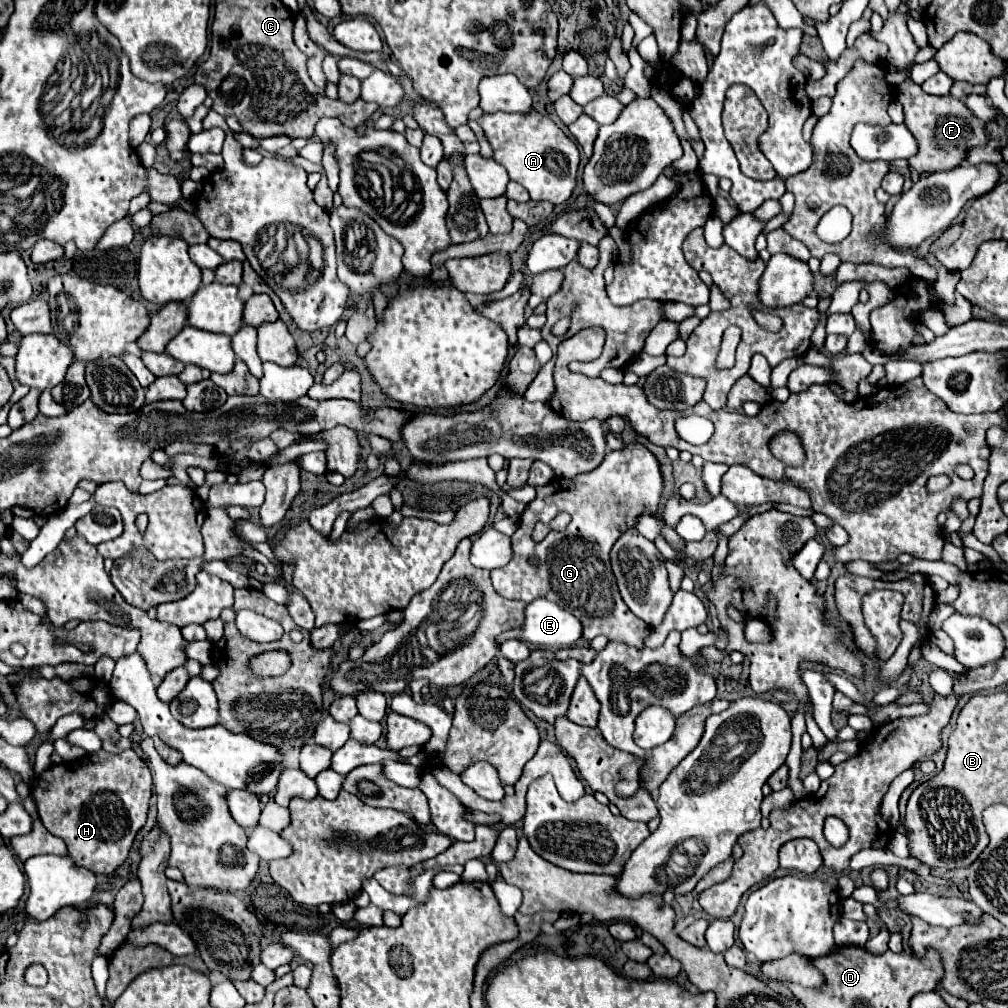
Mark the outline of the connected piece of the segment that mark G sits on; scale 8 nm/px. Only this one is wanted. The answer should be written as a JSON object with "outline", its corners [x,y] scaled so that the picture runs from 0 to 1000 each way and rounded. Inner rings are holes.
{"outline":[[[634,439],[622,441],[618,447],[602,449],[600,455],[596,457],[596,461],[584,469],[572,471],[570,475],[549,475],[547,479],[533,483],[533,493],[523,501],[523,505],[517,511],[515,525],[507,531],[509,549],[511,549],[509,555],[501,563],[487,566],[487,576],[489,576],[491,586],[501,594],[517,594],[521,598],[541,592],[545,596],[555,598],[557,602],[561,602],[563,606],[566,606],[570,612],[576,614],[576,618],[580,622],[578,624],[580,634],[586,636],[592,630],[600,630],[600,632],[604,632],[604,636],[616,636],[616,638],[636,644],[638,634],[644,628],[644,620],[640,620],[634,612],[630,612],[624,606],[624,602],[618,598],[618,594],[612,586],[608,566],[606,566],[604,547],[606,547],[608,539],[612,537],[612,533],[620,525],[630,523],[630,519],[634,517],[636,511],[640,511],[642,507],[654,505],[656,487],[658,487],[658,473],[656,473],[654,459],[648,453],[648,449],[642,447]],[[557,507],[561,507],[568,513],[568,517],[561,523],[561,527],[559,529],[545,529],[537,539],[531,539],[527,535],[527,529],[529,529],[529,523],[533,521],[533,517],[547,519],[551,515],[551,511]],[[525,551],[535,553],[535,563],[529,563],[523,559]]]}

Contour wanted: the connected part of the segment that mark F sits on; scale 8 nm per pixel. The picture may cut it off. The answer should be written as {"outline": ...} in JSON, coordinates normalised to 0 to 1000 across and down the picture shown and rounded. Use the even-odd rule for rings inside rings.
{"outline":[[[904,78],[892,84],[890,92],[892,102],[898,108],[898,126],[902,126],[904,134],[910,138],[912,150],[902,158],[902,166],[910,172],[928,172],[938,168],[947,168],[953,164],[953,160],[959,156],[959,152],[965,146],[975,146],[979,142],[977,138],[977,122],[969,118],[955,100],[938,94],[928,96],[914,90],[912,84],[908,84]]]}

